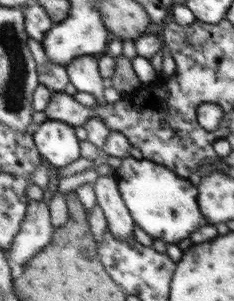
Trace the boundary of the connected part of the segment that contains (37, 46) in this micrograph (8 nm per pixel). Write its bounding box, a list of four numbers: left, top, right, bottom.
[27,37,70,94]

